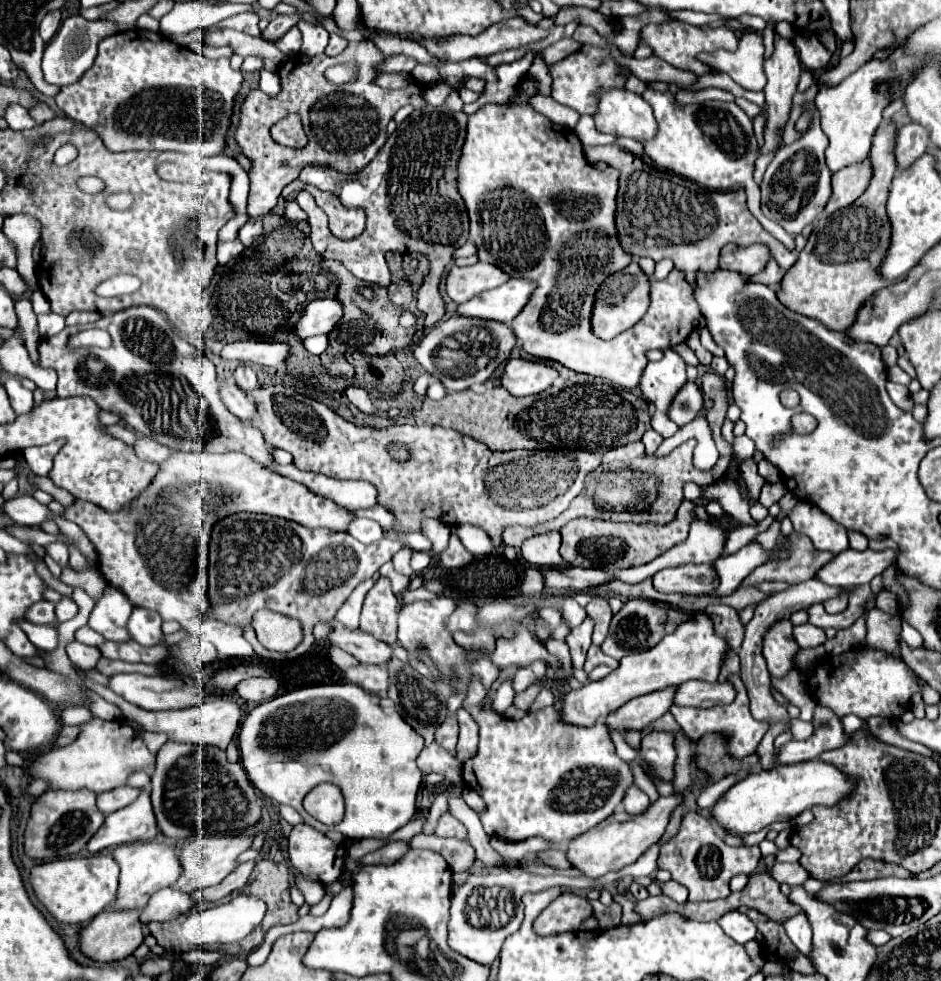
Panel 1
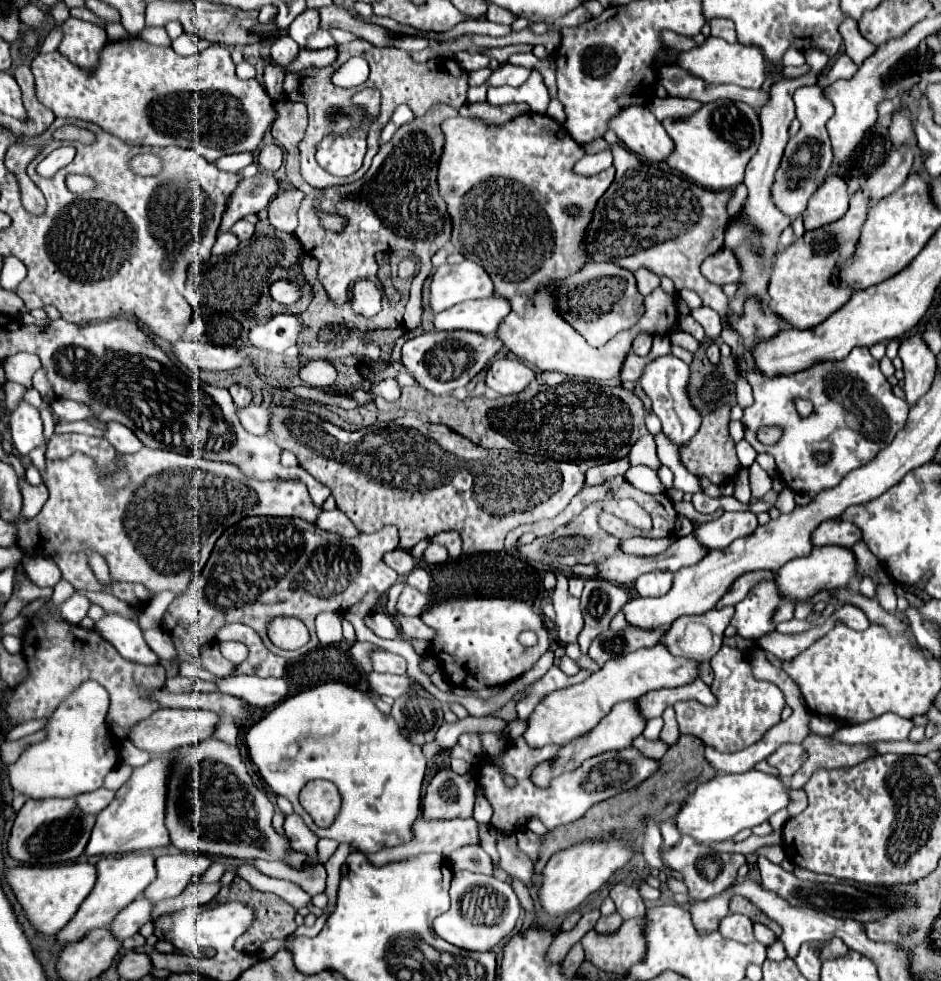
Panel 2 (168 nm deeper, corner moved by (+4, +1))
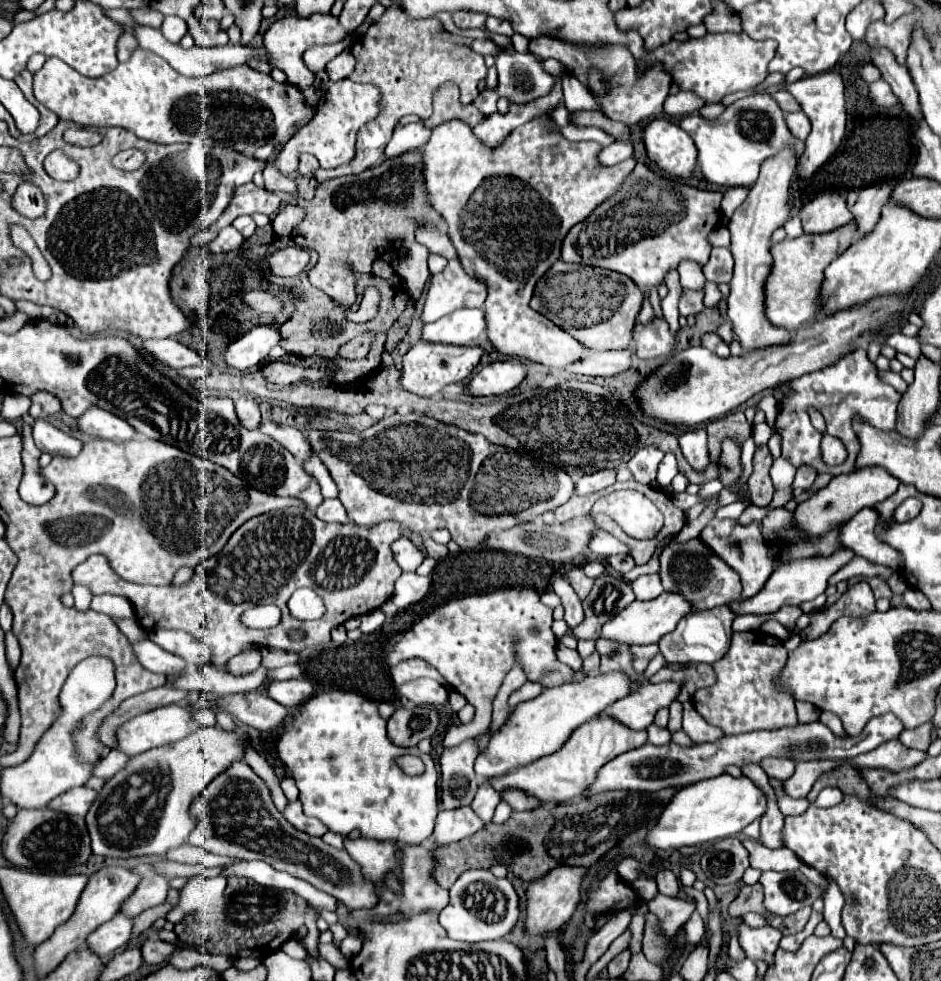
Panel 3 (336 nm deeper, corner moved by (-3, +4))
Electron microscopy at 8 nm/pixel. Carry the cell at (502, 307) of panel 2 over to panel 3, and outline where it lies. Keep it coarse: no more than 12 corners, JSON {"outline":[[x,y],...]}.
{"outline":[[456,310],[422,328],[432,344],[470,346],[484,310]]}

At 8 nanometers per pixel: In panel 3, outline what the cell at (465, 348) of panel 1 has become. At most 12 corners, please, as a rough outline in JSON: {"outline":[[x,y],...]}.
{"outline":[[418,342],[402,360],[400,388],[430,398],[466,380],[478,346]]}

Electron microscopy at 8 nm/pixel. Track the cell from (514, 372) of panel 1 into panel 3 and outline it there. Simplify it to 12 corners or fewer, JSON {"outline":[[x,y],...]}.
{"outline":[[522,362],[484,366],[464,394],[500,396],[526,378]]}

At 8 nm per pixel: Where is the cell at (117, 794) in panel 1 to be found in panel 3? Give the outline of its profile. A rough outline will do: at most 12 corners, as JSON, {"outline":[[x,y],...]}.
{"outline":[[80,786],[46,804],[64,814],[84,816],[96,792]]}

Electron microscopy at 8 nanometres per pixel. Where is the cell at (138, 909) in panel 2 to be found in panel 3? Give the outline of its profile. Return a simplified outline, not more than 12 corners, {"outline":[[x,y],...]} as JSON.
{"outline":[[116,918],[96,928],[86,946],[100,958],[130,940],[132,918]]}

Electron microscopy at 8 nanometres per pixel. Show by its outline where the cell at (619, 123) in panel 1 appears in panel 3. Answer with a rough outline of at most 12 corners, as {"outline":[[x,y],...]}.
{"outline":[[672,120],[644,128],[648,158],[692,178],[698,150]]}

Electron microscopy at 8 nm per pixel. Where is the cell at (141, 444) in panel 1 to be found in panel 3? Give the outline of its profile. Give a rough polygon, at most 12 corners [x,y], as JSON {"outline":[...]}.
{"outline":[[90,406],[76,428],[88,436],[114,440],[136,438],[128,422]]}

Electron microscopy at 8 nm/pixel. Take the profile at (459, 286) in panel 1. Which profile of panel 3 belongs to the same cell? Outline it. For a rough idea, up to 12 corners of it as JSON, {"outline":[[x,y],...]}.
{"outline":[[458,260],[432,276],[420,320],[482,308],[484,282]]}

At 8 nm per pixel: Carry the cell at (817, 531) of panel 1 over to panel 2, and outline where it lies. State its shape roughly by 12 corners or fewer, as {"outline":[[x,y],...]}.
{"outline":[[825,521],[813,545],[853,547],[861,531],[853,523]]}

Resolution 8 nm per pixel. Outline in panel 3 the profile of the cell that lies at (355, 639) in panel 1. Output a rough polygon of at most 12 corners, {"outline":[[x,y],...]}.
{"outline":[[424,660],[400,662],[392,668],[392,680],[400,686],[416,678],[444,676]]}

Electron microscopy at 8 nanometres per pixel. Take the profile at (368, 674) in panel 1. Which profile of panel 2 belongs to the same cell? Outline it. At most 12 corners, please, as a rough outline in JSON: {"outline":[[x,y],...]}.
{"outline":[[375,673],[367,677],[379,695],[397,699],[409,691],[407,675]]}

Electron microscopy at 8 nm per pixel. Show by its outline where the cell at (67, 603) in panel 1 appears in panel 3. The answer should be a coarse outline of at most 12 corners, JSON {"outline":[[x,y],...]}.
{"outline":[[94,596],[94,612],[112,620],[134,618],[124,596]]}

